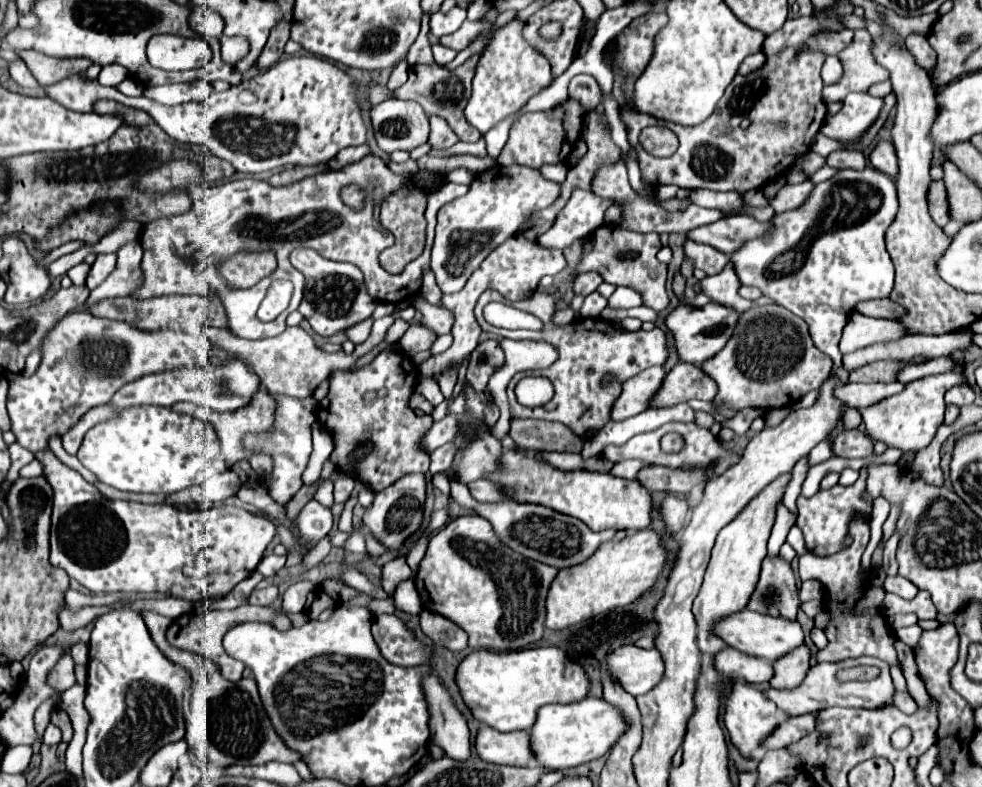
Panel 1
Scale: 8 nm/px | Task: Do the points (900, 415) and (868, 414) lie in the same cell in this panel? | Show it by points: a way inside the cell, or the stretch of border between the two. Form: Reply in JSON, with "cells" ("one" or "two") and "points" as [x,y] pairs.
{"cells":"one","points":[[884,415]]}

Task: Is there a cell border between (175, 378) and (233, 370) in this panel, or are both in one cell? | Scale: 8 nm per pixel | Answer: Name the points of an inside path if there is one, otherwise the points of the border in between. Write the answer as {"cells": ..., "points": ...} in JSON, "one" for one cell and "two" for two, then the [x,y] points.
{"cells":"one","points":[[212,377]]}

